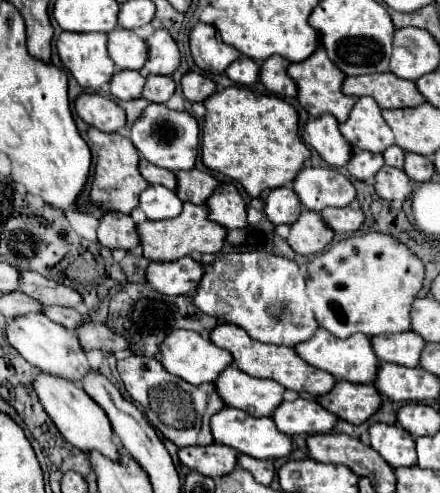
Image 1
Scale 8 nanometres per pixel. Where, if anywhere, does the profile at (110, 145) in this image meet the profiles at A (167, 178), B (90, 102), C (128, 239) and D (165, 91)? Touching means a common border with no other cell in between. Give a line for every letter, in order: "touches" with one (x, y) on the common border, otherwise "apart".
A: touches (141, 173)
B: touches (104, 130)
C: touches (117, 211)
D: apart

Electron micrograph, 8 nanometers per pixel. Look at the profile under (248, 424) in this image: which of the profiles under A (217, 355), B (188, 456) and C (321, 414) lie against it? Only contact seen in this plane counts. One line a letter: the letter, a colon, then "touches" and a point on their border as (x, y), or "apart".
A: apart
B: touches (227, 446)
C: touches (278, 428)

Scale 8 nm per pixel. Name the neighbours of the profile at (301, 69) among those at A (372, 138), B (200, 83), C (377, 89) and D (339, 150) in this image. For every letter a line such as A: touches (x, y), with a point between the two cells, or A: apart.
A: touches (350, 112)
B: apart
C: touches (344, 92)
D: touches (327, 113)

